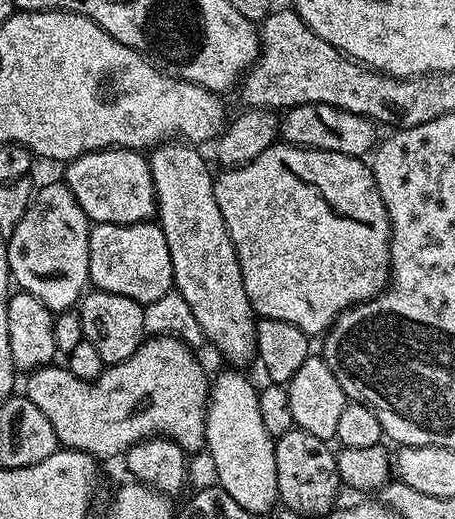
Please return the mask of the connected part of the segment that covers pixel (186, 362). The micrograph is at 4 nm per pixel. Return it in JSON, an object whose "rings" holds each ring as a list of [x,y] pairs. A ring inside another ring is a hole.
{"rings":[[[172,335],[147,337],[128,359],[104,366],[103,372],[92,380],[73,377],[73,373],[63,365],[38,367],[26,376],[25,394],[37,409],[41,409],[41,413],[45,413],[64,448],[84,451],[100,461],[106,461],[110,455],[122,456],[134,443],[152,437],[172,439],[184,453],[202,452],[205,447],[209,375],[203,372],[195,354],[186,343]]]}

